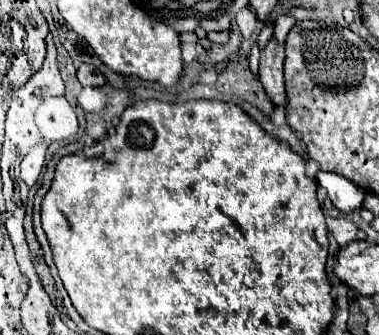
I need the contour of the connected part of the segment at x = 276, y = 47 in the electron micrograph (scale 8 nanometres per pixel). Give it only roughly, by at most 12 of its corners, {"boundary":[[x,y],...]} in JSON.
{"boundary":[[283,45],[261,51],[259,81],[273,105],[285,107]]}

